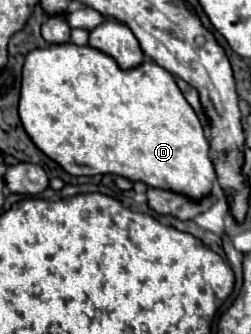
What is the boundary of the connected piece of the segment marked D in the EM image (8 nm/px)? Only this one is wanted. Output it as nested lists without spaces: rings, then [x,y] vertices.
[[[74,43],[34,49],[26,55],[22,67],[18,115],[34,145],[70,175],[112,173],[130,181],[142,181],[148,187],[184,193],[190,199],[202,199],[212,191],[216,173],[208,159],[204,127],[180,93],[174,77],[158,63],[144,61],[138,67],[120,69],[110,55],[90,45],[80,47]]]

